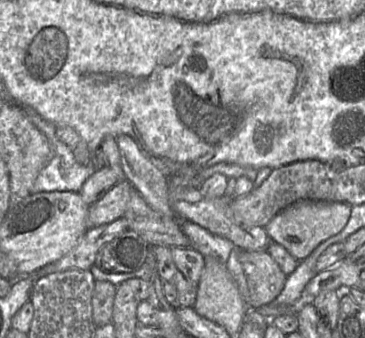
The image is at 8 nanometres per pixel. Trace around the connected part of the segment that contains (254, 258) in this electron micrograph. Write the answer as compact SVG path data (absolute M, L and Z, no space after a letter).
M236 248L250 292L250 305L257 309L271 303L285 286L287 275L268 251Z

